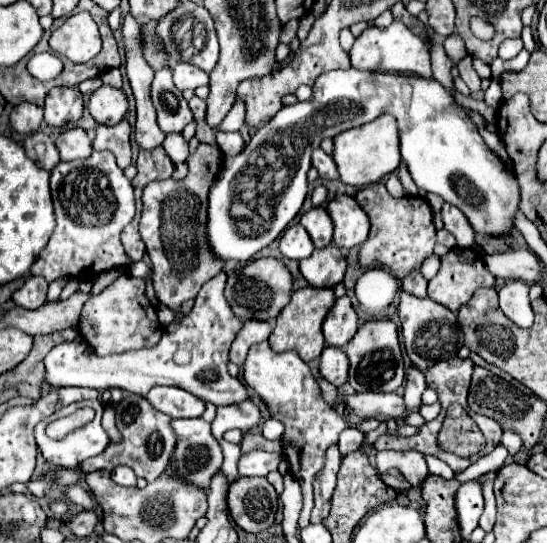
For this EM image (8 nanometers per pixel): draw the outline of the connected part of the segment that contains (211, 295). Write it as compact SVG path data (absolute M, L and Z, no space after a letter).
M218 273L212 277L198 293L194 301L194 309L182 319L182 323L170 323L164 329L164 335L158 347L126 351L122 355L106 355L98 357L94 353L88 355L86 341L78 335L72 343L56 345L44 359L46 375L44 383L60 389L60 387L92 387L98 391L104 389L126 389L136 395L146 395L154 385L172 385L180 387L204 401L214 405L238 405L246 399L254 399L246 385L242 385L236 377L228 373L228 349L240 331L242 323L232 313L230 305L224 297L226 273Z

